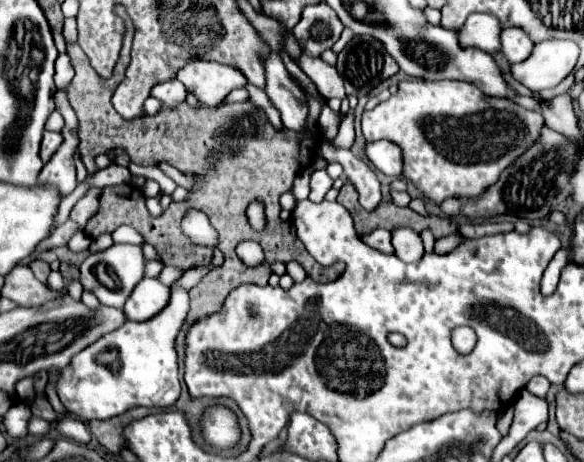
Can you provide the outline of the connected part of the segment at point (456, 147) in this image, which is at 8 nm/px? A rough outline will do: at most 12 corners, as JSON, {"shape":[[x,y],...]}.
{"shape":[[409,79],[363,111],[435,203],[475,197],[543,115],[465,81]]}

